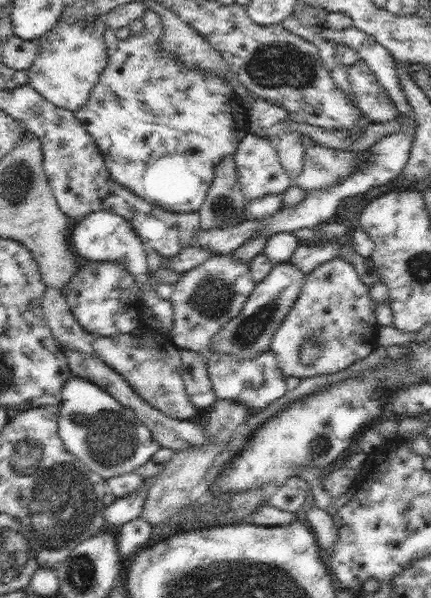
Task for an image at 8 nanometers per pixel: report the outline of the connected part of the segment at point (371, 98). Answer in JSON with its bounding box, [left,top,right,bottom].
[346,59,399,123]

